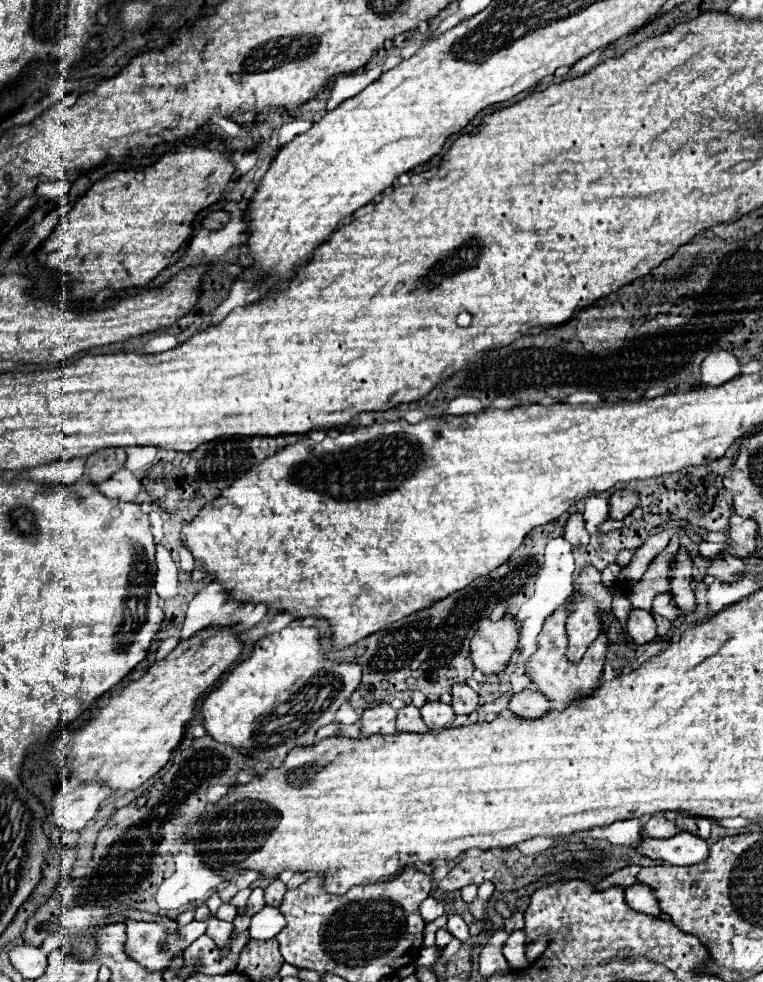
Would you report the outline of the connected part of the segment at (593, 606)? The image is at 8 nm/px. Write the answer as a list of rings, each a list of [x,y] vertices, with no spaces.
[[[585,567],[583,573],[573,581],[573,587],[575,587],[575,607],[573,611],[569,613],[569,619],[567,619],[567,637],[568,637],[568,650],[567,658],[574,663],[579,662],[587,647],[597,639],[597,633],[603,629],[601,625],[601,617],[597,611],[611,611],[611,599],[613,599],[613,593],[619,589],[619,585],[613,589],[613,587],[605,587],[601,583],[601,571],[597,571],[595,567]]]

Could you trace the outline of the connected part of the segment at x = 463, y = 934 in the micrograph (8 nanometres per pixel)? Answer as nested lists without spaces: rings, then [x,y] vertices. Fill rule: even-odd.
[[[450,915],[447,920],[447,931],[453,937],[459,937],[459,941],[467,941],[469,939],[469,929],[465,925],[465,921],[459,915]]]

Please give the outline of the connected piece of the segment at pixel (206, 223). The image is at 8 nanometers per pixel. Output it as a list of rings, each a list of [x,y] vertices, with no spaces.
[[[211,211],[201,221],[201,227],[209,229],[209,231],[215,231],[215,229],[221,229],[227,221],[229,221],[229,213],[227,211]]]

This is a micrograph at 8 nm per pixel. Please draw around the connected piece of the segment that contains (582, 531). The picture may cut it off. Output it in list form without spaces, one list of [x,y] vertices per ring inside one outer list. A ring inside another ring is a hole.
[[[573,513],[565,523],[565,535],[563,535],[573,547],[581,547],[589,543],[589,531],[585,529],[585,521],[581,513]]]

